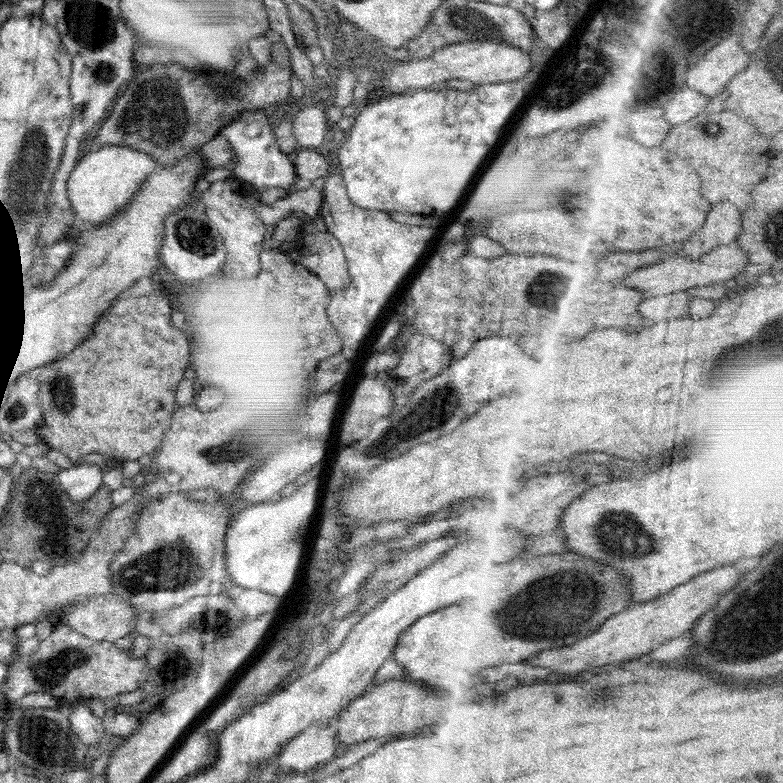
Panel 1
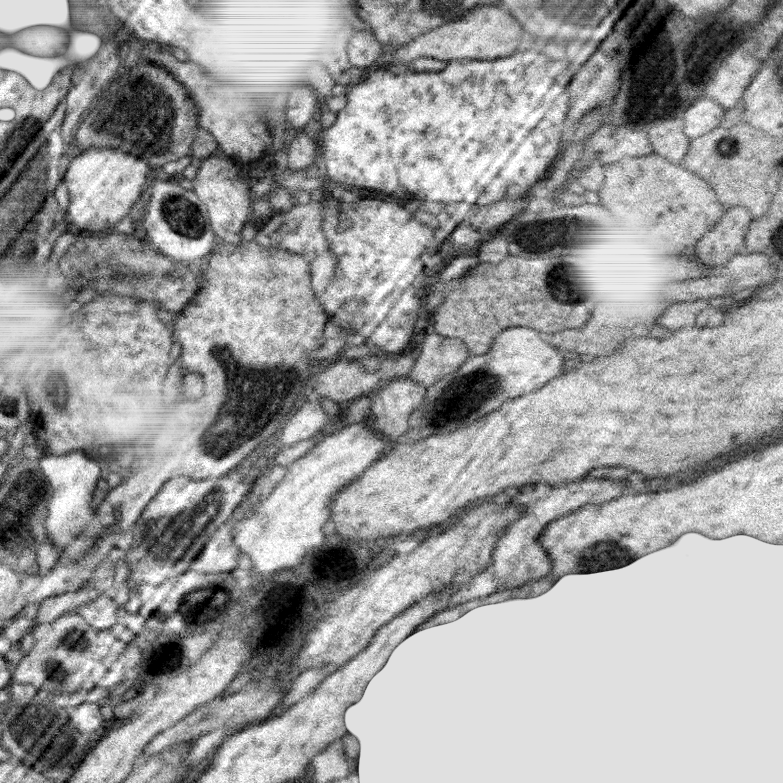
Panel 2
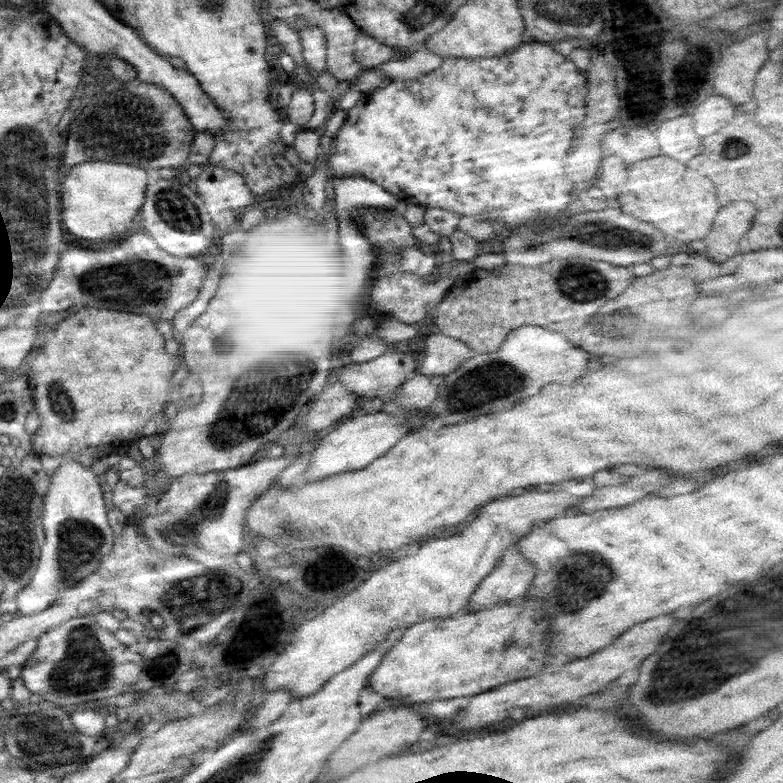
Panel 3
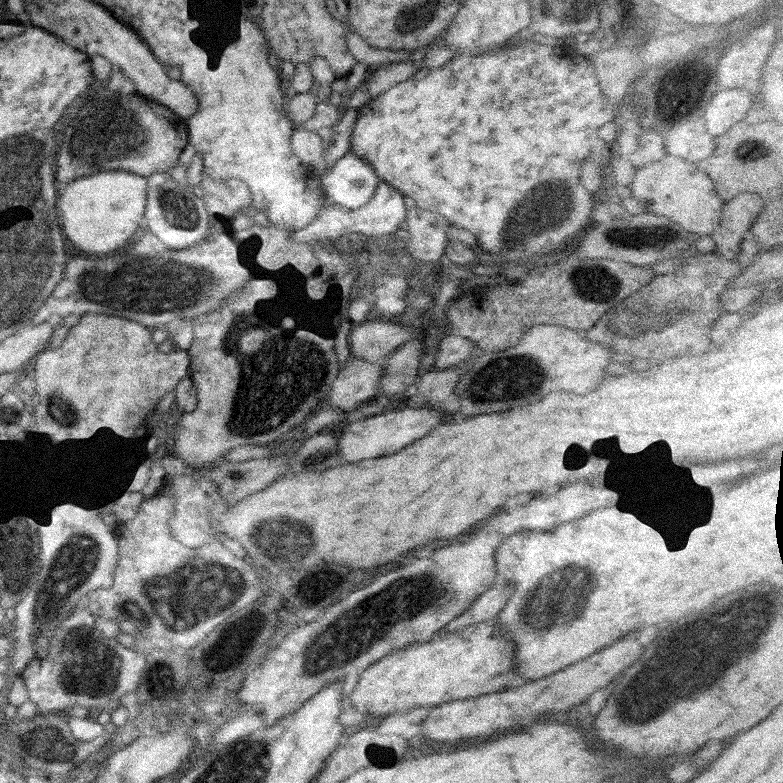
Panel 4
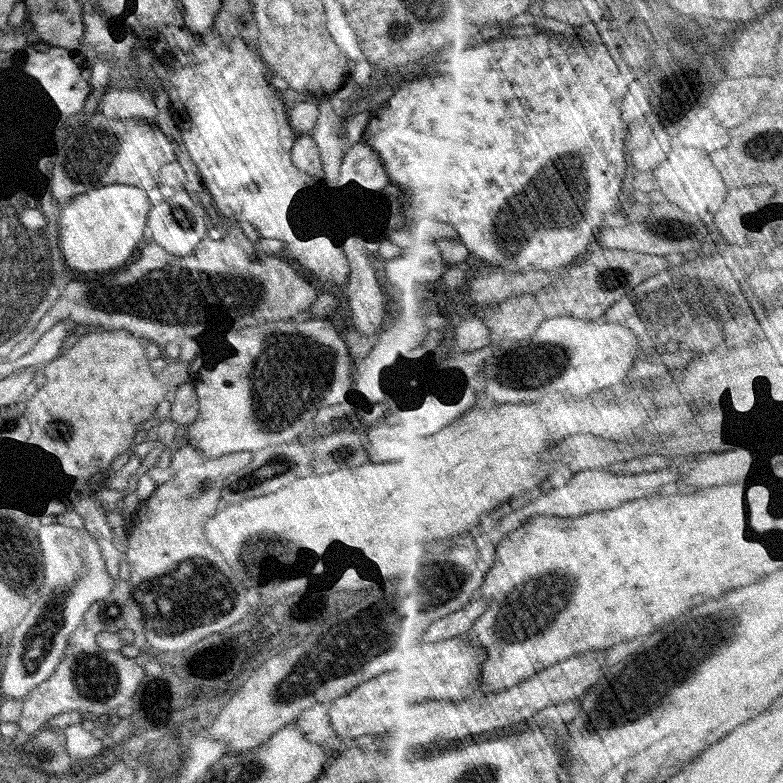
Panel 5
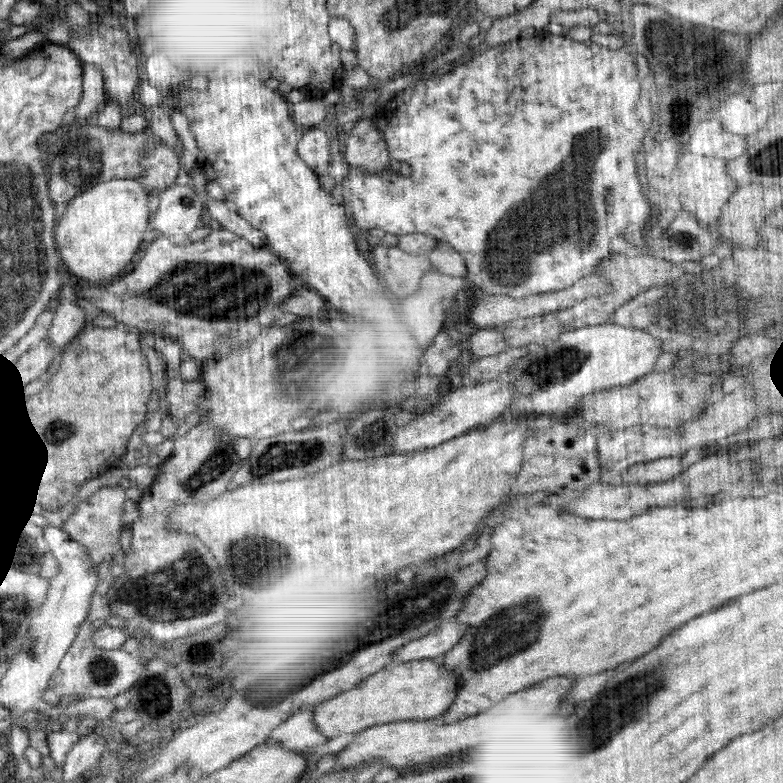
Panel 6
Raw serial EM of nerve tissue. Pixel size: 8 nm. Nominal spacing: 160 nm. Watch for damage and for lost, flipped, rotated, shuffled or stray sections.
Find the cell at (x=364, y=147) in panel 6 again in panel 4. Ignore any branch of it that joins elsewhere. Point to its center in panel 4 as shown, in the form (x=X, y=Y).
(x=350, y=183)

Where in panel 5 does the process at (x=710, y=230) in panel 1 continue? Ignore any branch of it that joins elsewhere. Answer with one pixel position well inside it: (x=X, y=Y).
(x=742, y=206)

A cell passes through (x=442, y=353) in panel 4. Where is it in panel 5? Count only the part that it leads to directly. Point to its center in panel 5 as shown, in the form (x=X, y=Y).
(x=472, y=335)

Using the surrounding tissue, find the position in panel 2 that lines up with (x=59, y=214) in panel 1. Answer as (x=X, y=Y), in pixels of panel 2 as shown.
(x=56, y=202)

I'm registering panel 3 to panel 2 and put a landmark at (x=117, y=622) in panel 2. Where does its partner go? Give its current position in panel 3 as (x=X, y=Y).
(x=117, y=622)

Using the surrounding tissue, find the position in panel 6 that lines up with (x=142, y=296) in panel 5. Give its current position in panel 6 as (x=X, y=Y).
(x=143, y=288)

